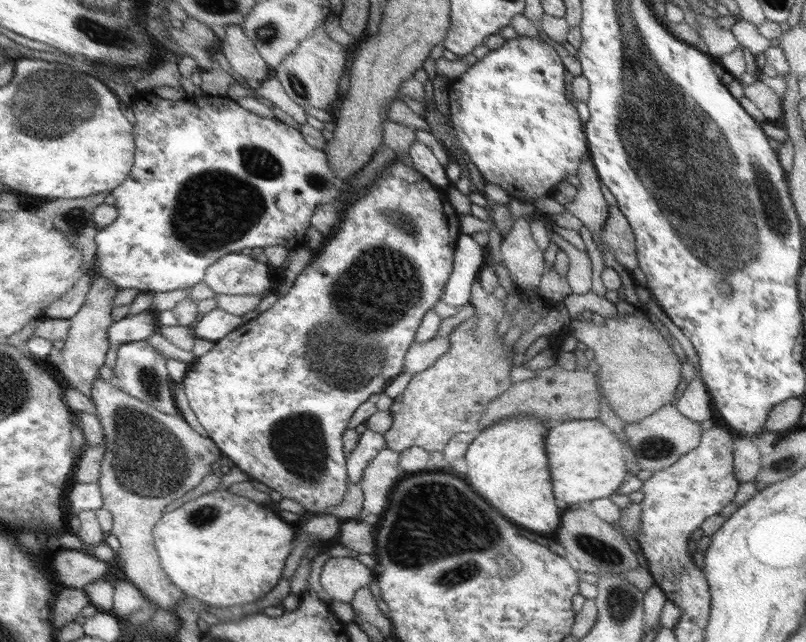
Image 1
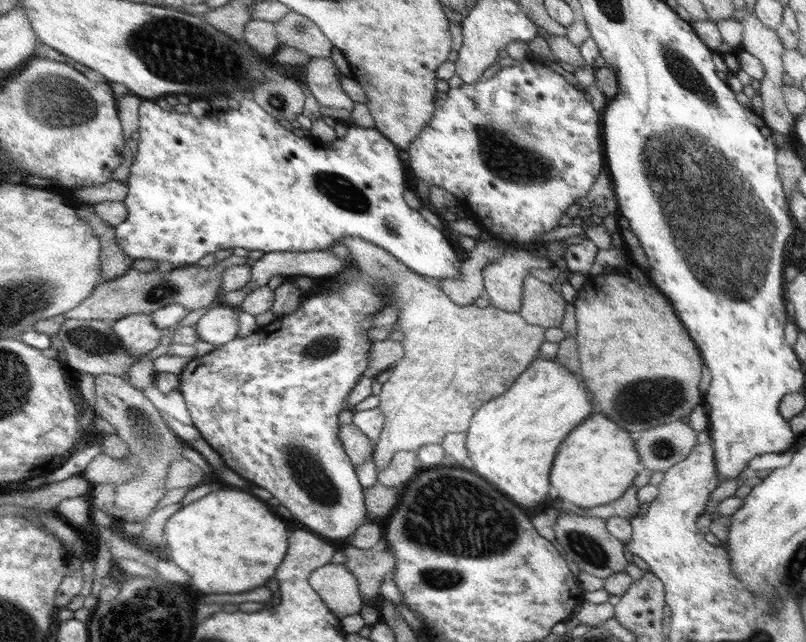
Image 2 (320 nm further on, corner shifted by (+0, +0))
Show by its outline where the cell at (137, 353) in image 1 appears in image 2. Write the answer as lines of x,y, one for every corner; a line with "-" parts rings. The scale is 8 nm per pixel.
130,314
125,318
113,319
114,331
119,335
130,357
144,356
158,344
161,331
146,314

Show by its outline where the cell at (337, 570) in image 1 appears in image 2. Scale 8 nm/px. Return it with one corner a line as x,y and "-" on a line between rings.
327,563
309,576
310,586
335,618
358,614
364,606
358,591
358,579
343,564

